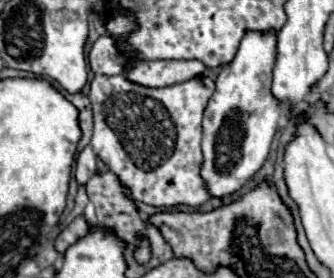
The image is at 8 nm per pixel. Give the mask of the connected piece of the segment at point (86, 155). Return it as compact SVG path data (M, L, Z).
M86 146L76 160L76 180L78 184L86 184L96 174L96 154L90 146Z

